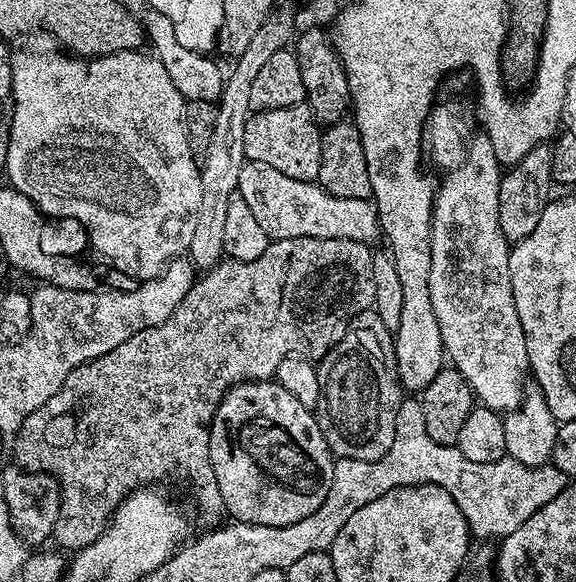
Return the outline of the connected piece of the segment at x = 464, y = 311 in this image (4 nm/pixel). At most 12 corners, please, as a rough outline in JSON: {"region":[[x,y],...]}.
{"region":[[478,151],[436,190],[429,303],[480,404],[529,368],[498,178]]}

